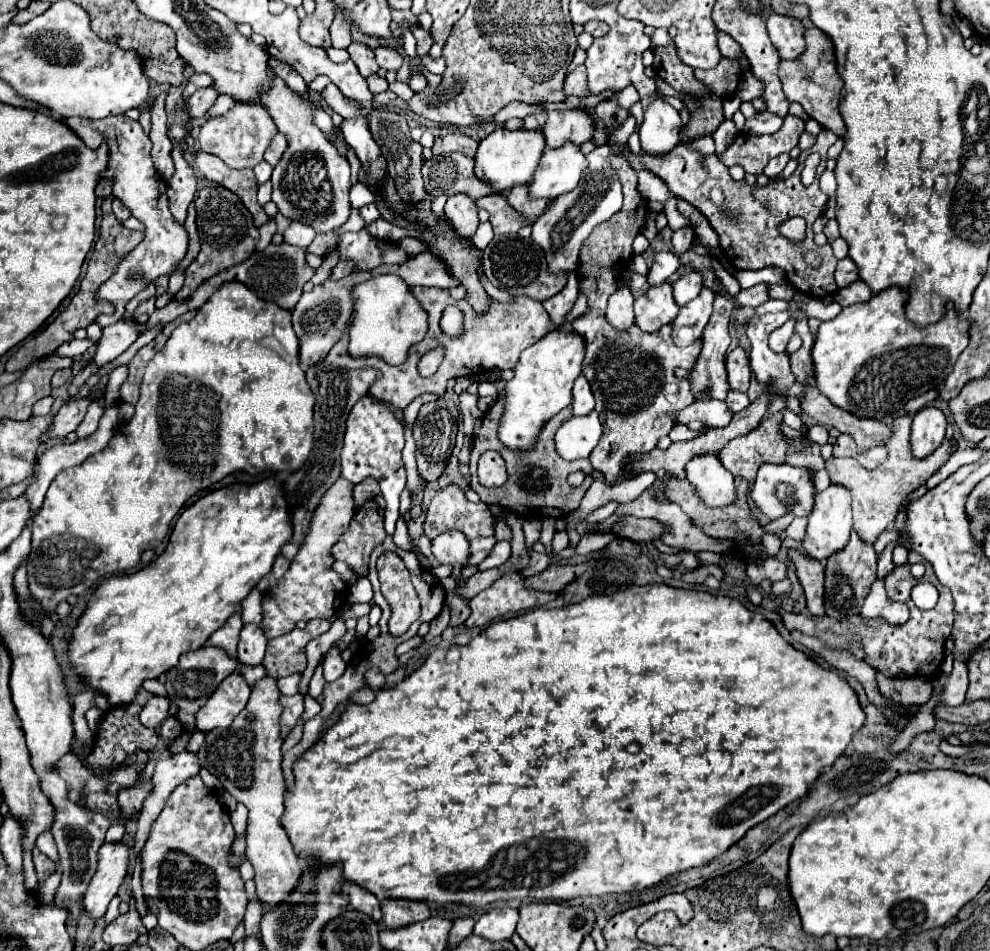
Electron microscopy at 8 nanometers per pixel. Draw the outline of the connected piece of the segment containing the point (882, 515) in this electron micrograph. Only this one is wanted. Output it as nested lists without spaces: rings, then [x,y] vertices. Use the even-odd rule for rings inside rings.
[[[908,415],[899,416],[894,419],[892,431],[894,435],[890,437],[890,441],[886,443],[888,449],[888,461],[882,463],[878,469],[868,471],[864,469],[858,461],[850,459],[850,457],[830,457],[826,461],[826,469],[830,473],[832,483],[838,485],[846,485],[852,491],[852,509],[854,509],[854,529],[860,533],[860,537],[864,537],[864,541],[874,543],[876,537],[888,529],[888,525],[892,525],[900,513],[900,507],[906,503],[908,495],[914,493],[920,485],[924,485],[928,481],[930,475],[934,475],[956,451],[958,441],[956,439],[944,439],[942,445],[928,457],[924,459],[916,459],[912,455],[910,448],[910,432],[913,418]]]

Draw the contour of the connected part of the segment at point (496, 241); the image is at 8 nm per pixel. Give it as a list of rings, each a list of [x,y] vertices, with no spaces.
[[[516,235],[516,241],[502,241],[500,237],[494,237],[488,243],[488,247],[482,251],[482,267],[486,279],[494,287],[504,289],[514,297],[524,295],[534,301],[544,301],[556,295],[566,285],[566,273],[558,273],[558,275],[548,273],[544,265],[542,249],[532,239],[522,239],[520,235]]]

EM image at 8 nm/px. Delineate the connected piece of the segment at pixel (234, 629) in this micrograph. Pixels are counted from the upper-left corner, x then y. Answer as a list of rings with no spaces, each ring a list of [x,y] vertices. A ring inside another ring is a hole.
[[[234,613],[216,633],[212,633],[212,637],[208,639],[208,645],[214,645],[214,647],[220,647],[224,649],[230,657],[236,657],[236,651],[238,651],[238,635],[240,635],[240,629],[242,629],[242,619],[238,613]]]

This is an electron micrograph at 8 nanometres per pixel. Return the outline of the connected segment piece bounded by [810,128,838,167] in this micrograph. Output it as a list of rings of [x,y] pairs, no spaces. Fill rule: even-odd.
[[[822,129],[822,131],[817,135],[816,143],[814,144],[814,147],[810,149],[810,153],[812,151],[820,151],[822,153],[822,161],[824,161],[824,167],[826,167],[826,151],[828,151],[828,147],[836,141],[838,137],[832,133],[832,131],[828,131],[828,129]],[[822,145],[822,149],[818,149]]]

